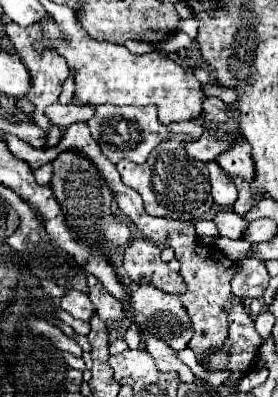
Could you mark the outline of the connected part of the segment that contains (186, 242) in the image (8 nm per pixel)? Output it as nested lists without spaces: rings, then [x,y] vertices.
[[[72,124],[66,130],[62,142],[56,148],[48,148],[48,154],[54,158],[58,152],[64,152],[64,150],[80,150],[84,156],[88,156],[98,166],[98,170],[110,184],[112,192],[116,194],[116,202],[118,202],[120,210],[126,216],[130,216],[130,220],[136,224],[136,228],[142,232],[142,236],[158,246],[166,246],[176,252],[176,260],[180,262],[180,276],[186,282],[186,292],[180,294],[180,300],[190,316],[190,326],[192,326],[192,338],[188,342],[188,348],[194,350],[194,354],[196,354],[198,362],[204,366],[204,370],[208,370],[208,372],[224,370],[226,362],[228,362],[228,354],[222,350],[222,346],[228,340],[228,314],[230,314],[232,300],[236,298],[230,288],[230,282],[236,276],[236,264],[224,252],[216,250],[214,246],[198,242],[192,222],[154,218],[154,216],[146,214],[140,194],[136,190],[130,190],[124,186],[116,166],[110,160],[106,160],[106,156],[102,154],[98,142],[92,138],[86,124]]]

